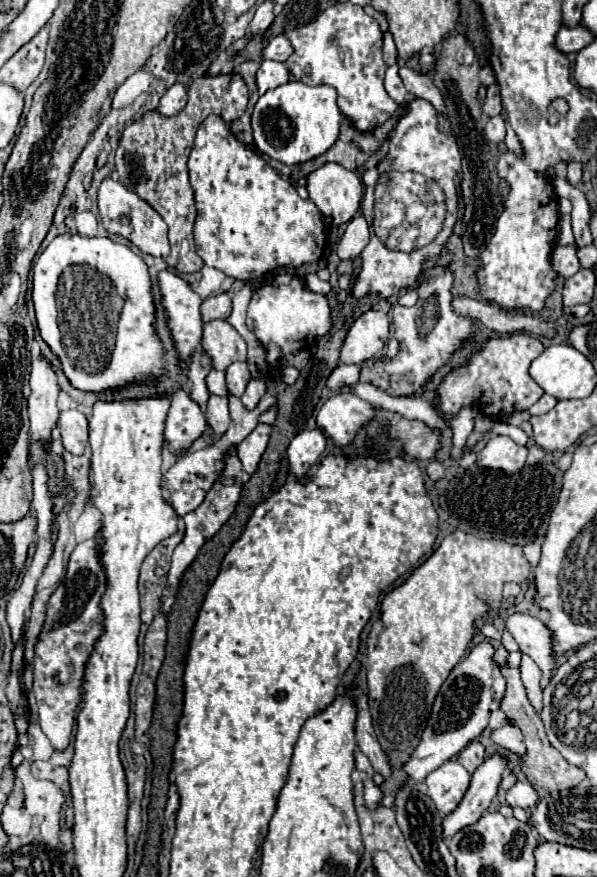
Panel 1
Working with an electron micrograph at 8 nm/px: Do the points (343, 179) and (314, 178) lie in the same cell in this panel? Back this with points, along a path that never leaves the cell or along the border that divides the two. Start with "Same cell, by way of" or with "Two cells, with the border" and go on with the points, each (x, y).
Same cell, by way of (329, 173)

